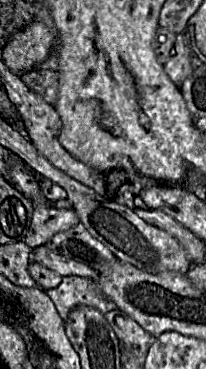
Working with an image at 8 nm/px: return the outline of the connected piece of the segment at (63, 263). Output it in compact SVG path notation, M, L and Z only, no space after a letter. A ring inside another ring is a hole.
M46 246L32 249L31 261L37 262L61 276L76 275L93 281L98 278L98 272L95 270L66 256L59 255Z

